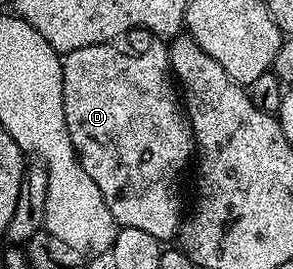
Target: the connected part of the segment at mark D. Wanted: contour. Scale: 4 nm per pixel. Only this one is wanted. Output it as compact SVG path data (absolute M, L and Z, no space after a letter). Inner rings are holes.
M133 28L130 32L120 34L108 42L100 42L96 46L84 46L80 50L65 53L62 62L62 77L64 78L64 118L68 122L68 134L72 138L72 146L78 155L78 161L84 166L88 178L96 182L100 194L104 194L104 202L108 202L108 210L112 210L114 223L132 230L145 230L160 242L170 242L179 235L184 211L182 212L182 196L178 193L178 179L196 152L194 131L190 128L190 120L186 117L185 107L180 99L179 89L170 71L170 50L163 37L149 32L146 28Z

